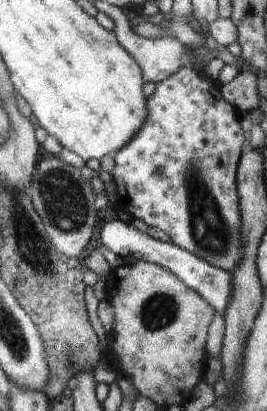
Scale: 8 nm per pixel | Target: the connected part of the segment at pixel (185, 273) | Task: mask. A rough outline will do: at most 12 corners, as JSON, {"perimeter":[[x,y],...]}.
{"perimeter":[[124,216],[100,242],[118,256],[170,270],[215,312],[226,312],[232,276]]}

